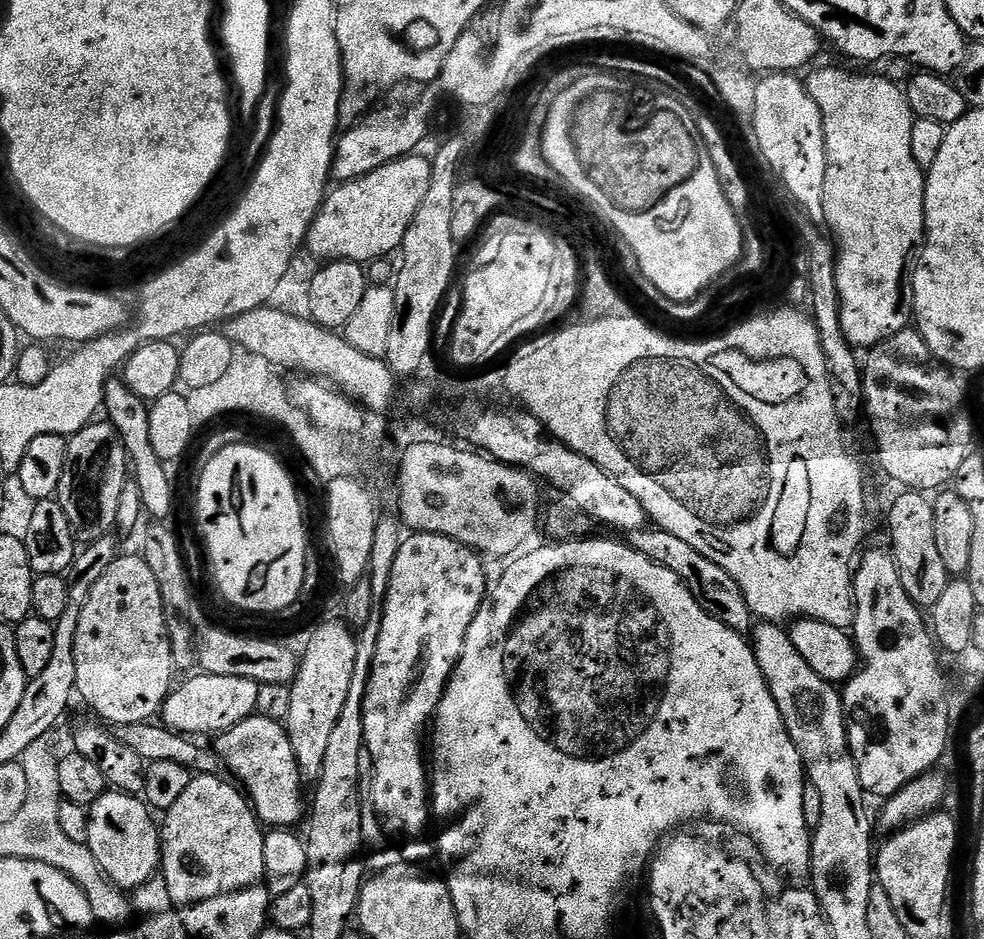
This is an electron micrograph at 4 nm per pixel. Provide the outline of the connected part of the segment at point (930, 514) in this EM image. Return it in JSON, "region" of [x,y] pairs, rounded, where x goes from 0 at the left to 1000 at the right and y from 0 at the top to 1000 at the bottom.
{"region":[[[919,522],[916,528],[902,541],[902,571],[907,574],[904,587],[911,595],[913,611],[921,633],[936,650],[946,650],[949,641],[961,628],[964,620],[961,602],[953,587],[953,577],[949,565],[949,539],[947,532],[938,524]]]}

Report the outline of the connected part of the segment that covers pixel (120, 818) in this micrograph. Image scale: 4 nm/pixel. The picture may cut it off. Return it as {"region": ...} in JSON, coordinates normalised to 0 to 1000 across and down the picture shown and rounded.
{"region":[[[107,841],[93,857],[89,870],[91,871],[91,892],[88,900],[96,914],[100,914],[100,922],[110,932],[119,946],[123,948],[137,948],[149,937],[160,932],[163,919],[163,882],[154,874],[155,866],[143,849],[130,848],[127,843]]]}

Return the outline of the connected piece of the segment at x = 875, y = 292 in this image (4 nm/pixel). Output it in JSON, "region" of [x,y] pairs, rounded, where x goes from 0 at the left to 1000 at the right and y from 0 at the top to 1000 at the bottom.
{"region":[[[833,72],[825,82],[820,82],[819,93],[821,99],[831,109],[833,120],[837,122],[837,150],[841,176],[839,177],[839,198],[837,199],[837,234],[846,242],[845,255],[850,265],[850,299],[854,314],[854,338],[856,339],[856,356],[871,373],[885,373],[895,366],[900,360],[913,356],[928,344],[929,309],[927,308],[927,285],[925,278],[932,272],[933,265],[939,258],[939,194],[940,180],[929,173],[929,163],[925,161],[925,138],[927,137],[927,114],[923,108],[922,97],[915,94],[907,85],[898,81],[873,81],[870,77],[857,77],[854,72]]]}

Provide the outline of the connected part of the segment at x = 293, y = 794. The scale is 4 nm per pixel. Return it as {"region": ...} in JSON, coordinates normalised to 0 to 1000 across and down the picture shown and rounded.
{"region":[[[258,761],[242,769],[234,777],[225,780],[217,788],[217,800],[229,819],[233,818],[240,827],[239,834],[254,853],[265,879],[273,883],[296,883],[310,872],[310,832],[305,830],[303,807],[299,807],[299,794],[295,794],[292,774],[284,767]]]}

